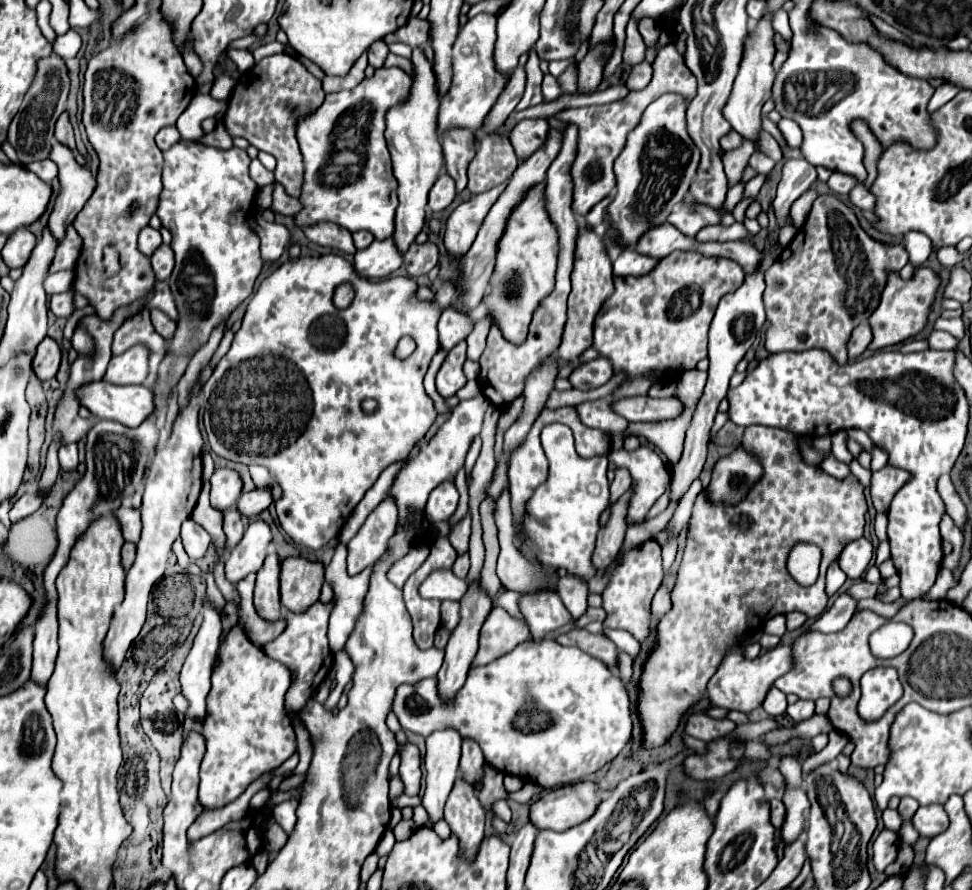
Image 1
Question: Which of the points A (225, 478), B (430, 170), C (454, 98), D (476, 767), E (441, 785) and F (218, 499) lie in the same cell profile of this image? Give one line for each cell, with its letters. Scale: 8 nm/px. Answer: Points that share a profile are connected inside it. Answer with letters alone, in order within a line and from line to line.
A F
B
C
D
E

